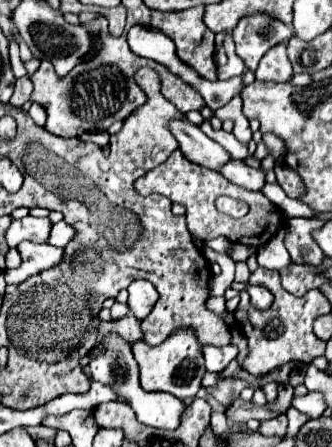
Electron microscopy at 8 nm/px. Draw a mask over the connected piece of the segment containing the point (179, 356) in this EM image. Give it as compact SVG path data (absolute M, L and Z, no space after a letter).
M179 329L165 343L157 347L139 341L133 345L133 355L135 361L139 363L141 385L145 391L165 391L175 395L177 399L187 399L197 395L201 387L201 377L205 373L205 365L203 365L201 345L197 343L193 329Z

